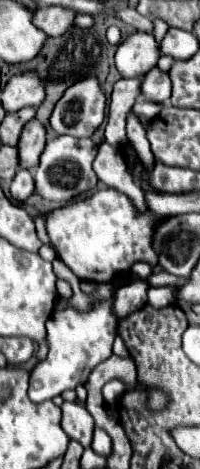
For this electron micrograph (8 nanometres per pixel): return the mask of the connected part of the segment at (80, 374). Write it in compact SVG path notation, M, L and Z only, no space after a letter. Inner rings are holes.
M122 281L112 283L112 297L94 303L92 309L88 311L76 311L74 307L64 307L62 311L56 311L48 319L46 329L48 329L50 351L46 359L32 369L30 375L28 397L34 403L54 399L66 389L74 389L78 383L86 383L90 371L112 355L112 343L116 339L116 325L118 325L112 303L114 303L114 293L120 285Z

